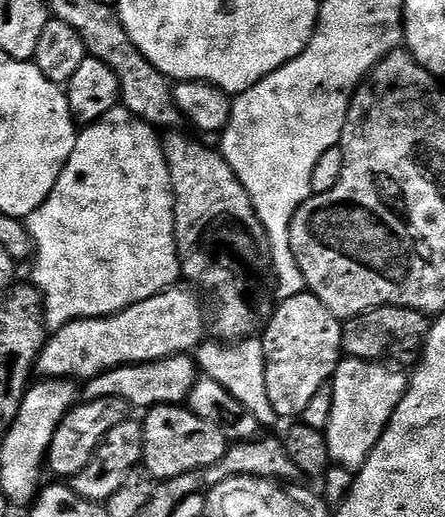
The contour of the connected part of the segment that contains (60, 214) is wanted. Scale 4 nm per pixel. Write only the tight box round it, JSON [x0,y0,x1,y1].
[25,105,180,332]

